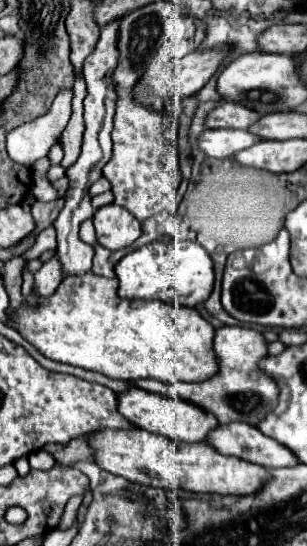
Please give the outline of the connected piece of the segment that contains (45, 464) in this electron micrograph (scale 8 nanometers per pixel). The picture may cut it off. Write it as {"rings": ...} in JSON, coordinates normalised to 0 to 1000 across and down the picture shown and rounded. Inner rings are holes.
{"rings":[[[137,824],[98,832],[91,846],[98,846],[98,857],[111,857],[111,861],[163,861],[182,850],[176,839],[156,828],[137,828]]]}

